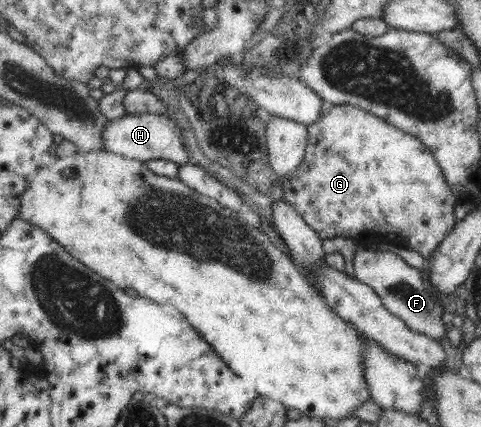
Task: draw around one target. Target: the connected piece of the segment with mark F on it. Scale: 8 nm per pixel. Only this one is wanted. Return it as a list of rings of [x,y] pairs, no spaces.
[[[363,247],[355,252],[353,266],[354,277],[374,290],[386,310],[401,318],[408,328],[438,342],[448,339],[446,327],[453,322],[443,318],[442,296],[431,288],[431,284],[424,282],[421,270],[411,267],[398,254],[386,249],[372,251]]]

